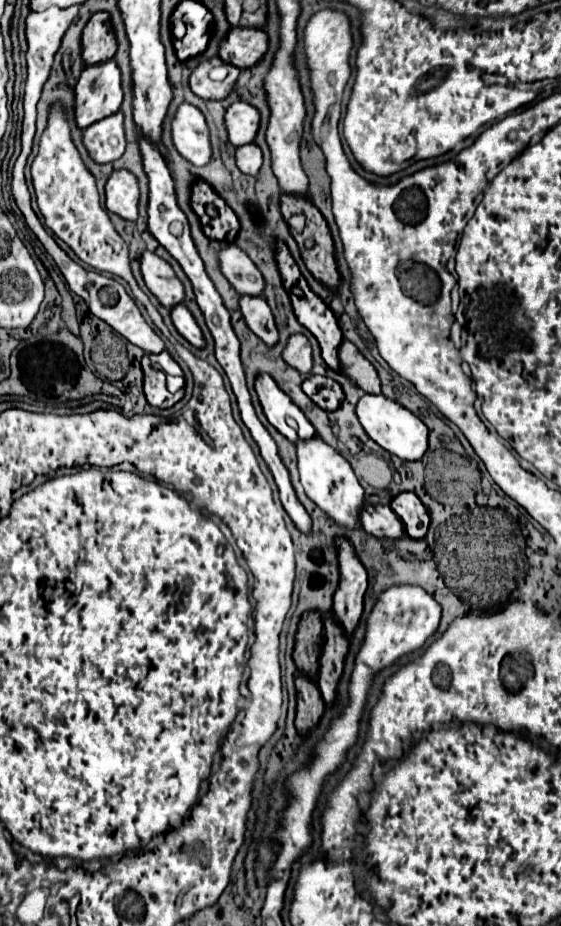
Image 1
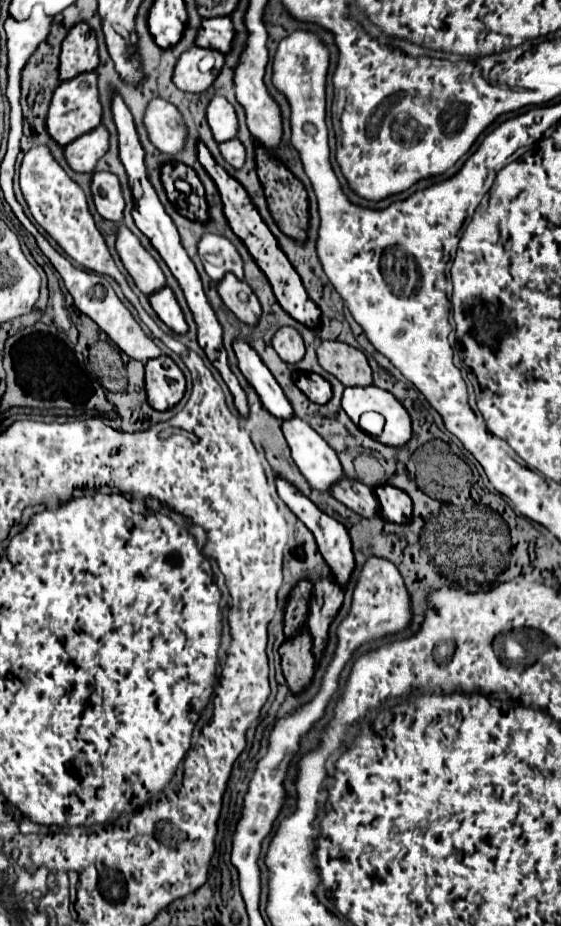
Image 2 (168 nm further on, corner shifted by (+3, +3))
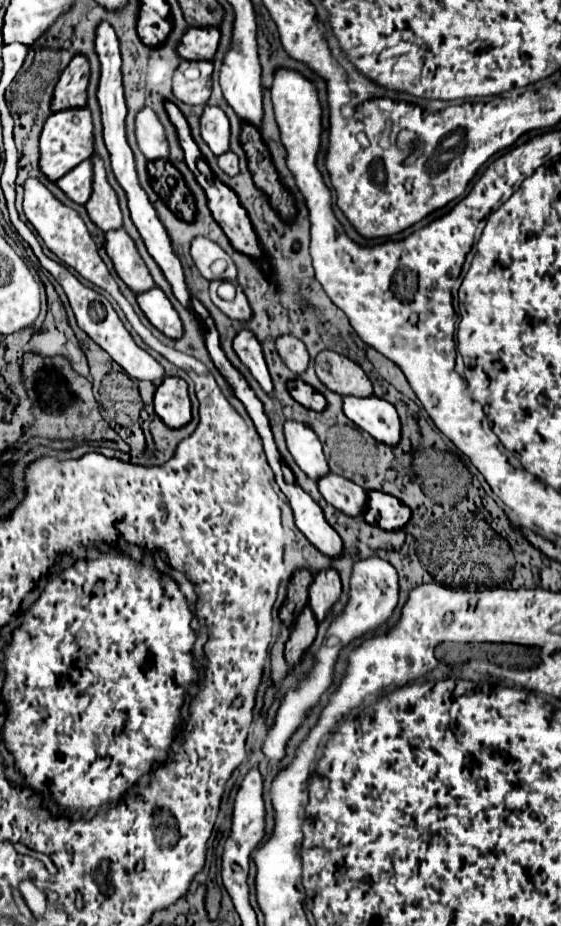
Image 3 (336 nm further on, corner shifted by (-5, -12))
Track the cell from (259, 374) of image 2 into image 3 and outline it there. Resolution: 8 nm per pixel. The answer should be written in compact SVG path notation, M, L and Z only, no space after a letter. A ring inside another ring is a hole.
M251 330L237 332L237 336L233 338L233 350L241 358L241 362L251 370L251 374L261 384L261 388L265 392L271 392L273 384L271 384L271 376L267 372L267 364L265 364L263 350L257 336Z

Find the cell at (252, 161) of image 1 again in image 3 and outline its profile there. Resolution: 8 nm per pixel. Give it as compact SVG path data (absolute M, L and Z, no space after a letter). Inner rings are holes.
M225 152L217 158L219 168L227 174L227 176L235 176L239 172L239 158L233 152Z

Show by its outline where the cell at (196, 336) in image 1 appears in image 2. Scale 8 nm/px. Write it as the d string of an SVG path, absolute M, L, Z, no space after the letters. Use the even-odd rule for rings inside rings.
M169 287L161 289L159 293L153 293L149 297L149 303L155 309L155 313L159 315L159 319L171 331L175 331L179 335L185 335L189 331L189 327L185 323L185 317L183 317L183 311L181 311L181 307L179 307L179 303L177 303L177 299L175 299L175 295Z

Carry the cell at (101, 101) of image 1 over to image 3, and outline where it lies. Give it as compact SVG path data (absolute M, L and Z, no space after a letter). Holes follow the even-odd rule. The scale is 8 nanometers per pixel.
M71 108L63 112L55 112L45 120L41 138L39 138L39 150L41 150L41 160L39 160L39 170L51 180L59 180L65 176L69 170L73 170L79 162L91 156L93 152L93 124L91 124L91 114L87 108Z

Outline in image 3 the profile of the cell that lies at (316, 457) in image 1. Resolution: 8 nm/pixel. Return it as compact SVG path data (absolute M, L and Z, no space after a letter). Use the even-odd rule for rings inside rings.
M285 420L283 430L285 430L287 448L293 454L299 468L307 472L311 480L319 480L319 476L325 476L329 472L329 466L317 434L309 426L297 420Z

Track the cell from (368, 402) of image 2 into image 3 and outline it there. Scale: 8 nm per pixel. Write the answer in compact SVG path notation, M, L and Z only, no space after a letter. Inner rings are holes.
M377 396L367 398L343 398L343 412L345 416L357 424L361 430L369 432L375 440L383 444L397 444L401 436L401 424L397 410L387 400Z

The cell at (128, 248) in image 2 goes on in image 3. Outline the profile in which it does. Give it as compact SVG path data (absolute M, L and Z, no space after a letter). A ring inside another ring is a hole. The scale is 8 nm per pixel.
M123 228L105 232L105 250L115 266L117 276L133 292L145 292L155 286L145 262L141 260L139 252L135 248L135 242Z

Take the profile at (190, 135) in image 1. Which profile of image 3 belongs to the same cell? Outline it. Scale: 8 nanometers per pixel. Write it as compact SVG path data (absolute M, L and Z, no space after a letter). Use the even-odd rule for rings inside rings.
M141 108L135 116L137 146L147 160L159 160L169 156L169 146L161 122L151 108Z

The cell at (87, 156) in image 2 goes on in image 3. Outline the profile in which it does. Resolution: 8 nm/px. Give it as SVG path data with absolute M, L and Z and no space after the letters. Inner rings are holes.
M81 162L55 184L65 192L69 200L73 200L75 204L85 204L91 196L91 162Z

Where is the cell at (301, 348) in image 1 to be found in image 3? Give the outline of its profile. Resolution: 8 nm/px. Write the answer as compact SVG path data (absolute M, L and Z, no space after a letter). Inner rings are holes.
M285 334L285 336L279 336L277 338L277 354L281 356L281 360L285 362L285 366L295 372L295 374L303 374L307 364L309 364L309 354L307 354L307 348L305 344L291 336L291 334Z

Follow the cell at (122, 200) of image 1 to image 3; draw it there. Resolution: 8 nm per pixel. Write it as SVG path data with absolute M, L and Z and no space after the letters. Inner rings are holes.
M93 152L91 164L93 164L93 192L85 204L87 214L93 220L93 224L97 224L103 232L121 228L123 220L121 220L119 200L117 200L115 190L109 186L105 178L103 160L97 156L97 152Z

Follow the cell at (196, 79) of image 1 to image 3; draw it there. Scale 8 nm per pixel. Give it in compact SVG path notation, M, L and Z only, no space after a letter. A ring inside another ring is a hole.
M181 62L179 68L173 74L173 94L177 100L185 104L207 104L209 94L211 94L211 72L213 64L211 62ZM189 66L199 68L199 78L197 80L187 80L185 70Z

